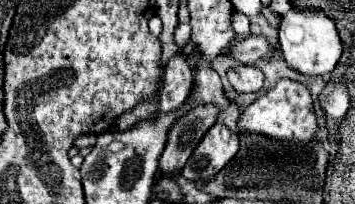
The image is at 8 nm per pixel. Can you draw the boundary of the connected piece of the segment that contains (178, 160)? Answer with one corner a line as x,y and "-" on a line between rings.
197,106
195,110
187,112
187,116
183,116
183,120
179,120
173,130
169,130
167,148
159,158
159,170
167,176
171,174
173,178
181,176
185,162
201,142
203,134
217,122
217,118
219,112
211,106

